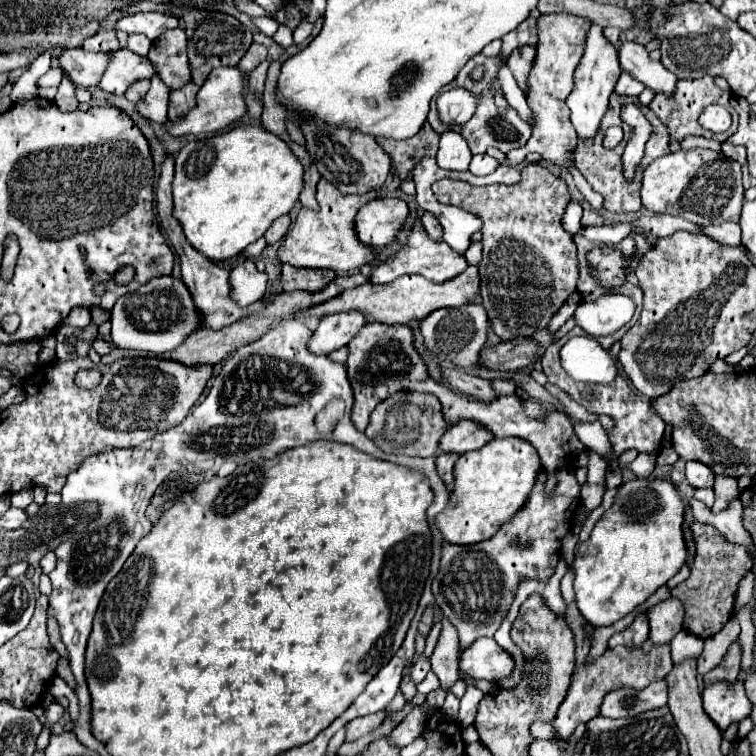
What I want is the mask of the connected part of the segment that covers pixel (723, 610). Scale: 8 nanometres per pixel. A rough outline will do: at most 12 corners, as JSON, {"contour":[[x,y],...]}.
{"contour":[[694,521],[690,577],[670,593],[684,631],[716,635],[738,583],[752,569],[746,547]]}

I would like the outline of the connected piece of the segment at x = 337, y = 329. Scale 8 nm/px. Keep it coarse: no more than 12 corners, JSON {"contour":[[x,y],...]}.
{"contour":[[362,313],[324,317],[306,347],[330,355],[348,345],[366,319]]}

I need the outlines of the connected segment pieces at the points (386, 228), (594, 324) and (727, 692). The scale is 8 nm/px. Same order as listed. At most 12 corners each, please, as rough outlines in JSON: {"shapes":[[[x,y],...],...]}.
{"shapes":[[[382,197],[354,217],[358,241],[380,249],[402,231],[408,205]],[[602,295],[580,303],[574,321],[592,337],[610,335],[632,319],[634,301]],[[706,685],[706,715],[726,731],[752,711],[744,685]]]}

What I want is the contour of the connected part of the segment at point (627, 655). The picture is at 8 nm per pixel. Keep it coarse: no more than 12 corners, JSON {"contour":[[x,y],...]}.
{"contour":[[618,645],[584,661],[558,709],[560,741],[620,687],[672,669],[670,645]]}

